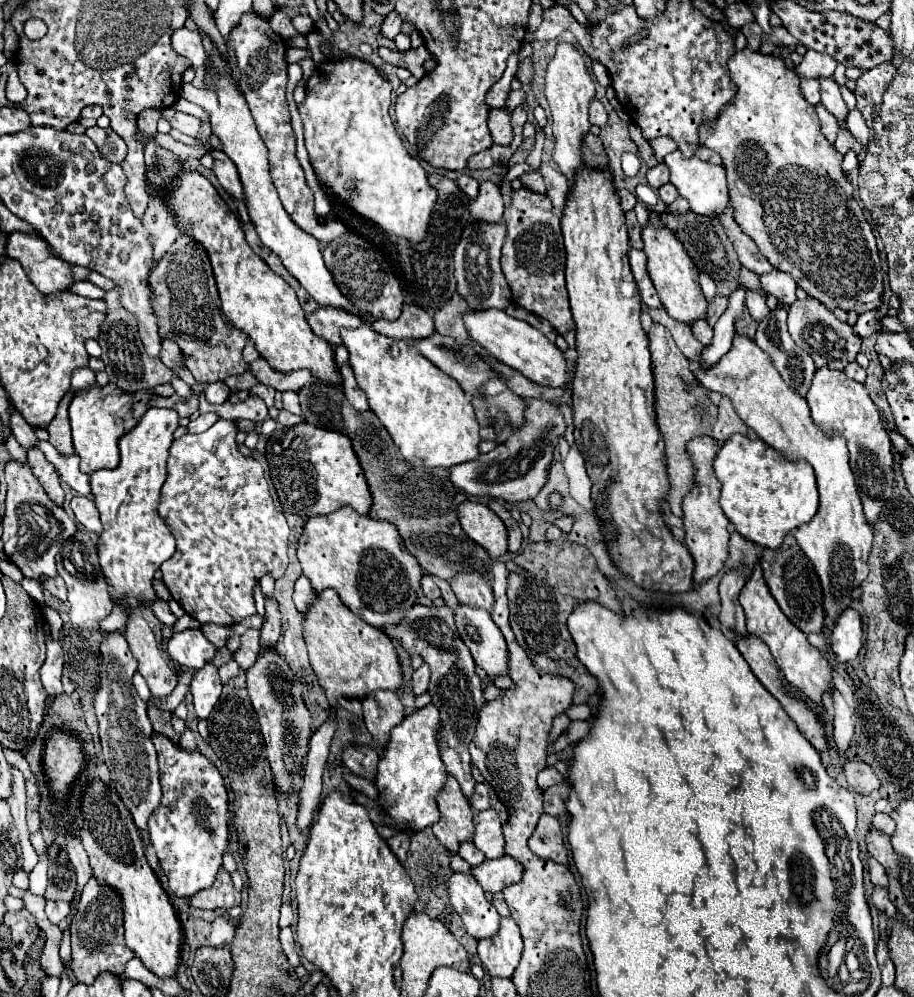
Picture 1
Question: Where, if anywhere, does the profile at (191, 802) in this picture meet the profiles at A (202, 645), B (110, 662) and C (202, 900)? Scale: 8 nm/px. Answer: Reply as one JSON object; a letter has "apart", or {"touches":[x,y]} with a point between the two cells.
{"A":"apart","B":{"touches":[158,778]},"C":{"touches":[209,886]}}

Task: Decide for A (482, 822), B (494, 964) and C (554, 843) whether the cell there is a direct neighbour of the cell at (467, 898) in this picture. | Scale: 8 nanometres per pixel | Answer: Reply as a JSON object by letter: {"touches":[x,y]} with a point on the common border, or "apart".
{"A":"apart","B":{"touches":[495,932]},"C":"apart"}

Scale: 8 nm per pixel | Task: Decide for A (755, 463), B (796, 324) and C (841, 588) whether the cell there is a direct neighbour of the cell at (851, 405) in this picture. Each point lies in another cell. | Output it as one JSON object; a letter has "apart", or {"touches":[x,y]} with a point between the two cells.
{"A":"apart","B":{"touches":[830,368]},"C":{"touches":[848,457]}}

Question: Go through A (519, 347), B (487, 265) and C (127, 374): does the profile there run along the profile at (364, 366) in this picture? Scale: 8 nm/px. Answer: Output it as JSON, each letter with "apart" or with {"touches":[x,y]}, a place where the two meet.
{"A":"apart","B":"apart","C":"apart"}

